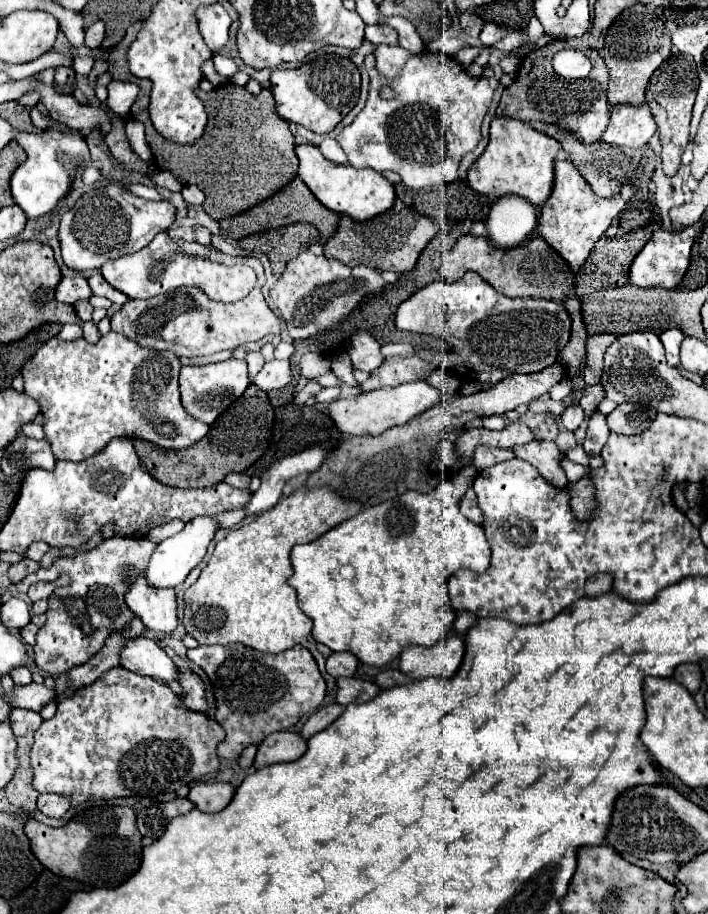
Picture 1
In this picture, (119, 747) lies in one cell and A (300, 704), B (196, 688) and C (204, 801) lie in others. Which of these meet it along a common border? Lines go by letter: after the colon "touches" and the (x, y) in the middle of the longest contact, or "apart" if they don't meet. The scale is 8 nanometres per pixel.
A: touches (222, 739)
B: touches (191, 709)
C: touches (203, 781)

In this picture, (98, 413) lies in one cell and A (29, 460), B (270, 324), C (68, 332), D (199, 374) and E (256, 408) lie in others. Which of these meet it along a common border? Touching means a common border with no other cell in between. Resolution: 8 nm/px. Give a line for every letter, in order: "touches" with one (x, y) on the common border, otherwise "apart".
A: touches (51, 448)
B: touches (143, 346)
C: touches (69, 340)
D: touches (181, 402)
E: touches (171, 449)

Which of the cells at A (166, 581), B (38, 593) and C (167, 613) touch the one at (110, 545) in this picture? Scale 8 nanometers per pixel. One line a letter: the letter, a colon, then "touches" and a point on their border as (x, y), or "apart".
A: touches (151, 556)
B: touches (44, 580)
C: touches (126, 592)

